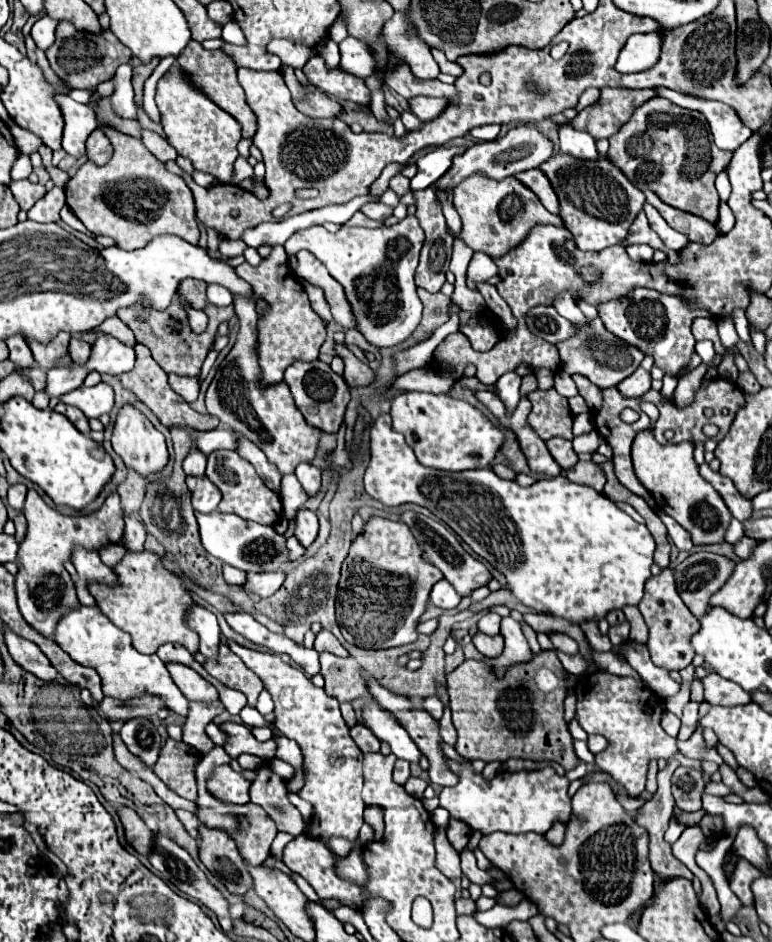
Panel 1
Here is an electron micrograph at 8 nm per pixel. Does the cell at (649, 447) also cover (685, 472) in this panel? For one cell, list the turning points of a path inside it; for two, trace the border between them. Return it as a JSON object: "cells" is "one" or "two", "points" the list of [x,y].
{"cells":"one","points":[[669,453]]}

